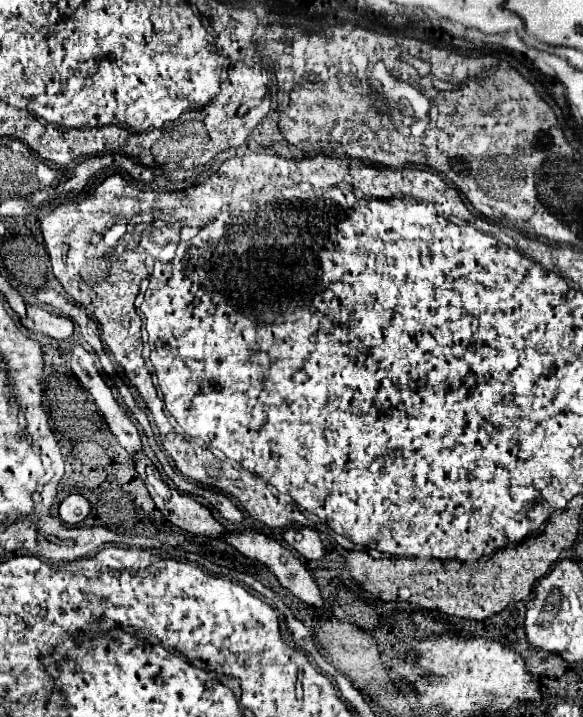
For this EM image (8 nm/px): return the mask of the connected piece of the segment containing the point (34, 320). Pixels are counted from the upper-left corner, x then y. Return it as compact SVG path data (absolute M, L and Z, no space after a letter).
M26 306L26 316L20 320L22 326L48 334L52 338L70 338L74 332L74 324L64 318L64 316L56 316L44 308L38 306Z

